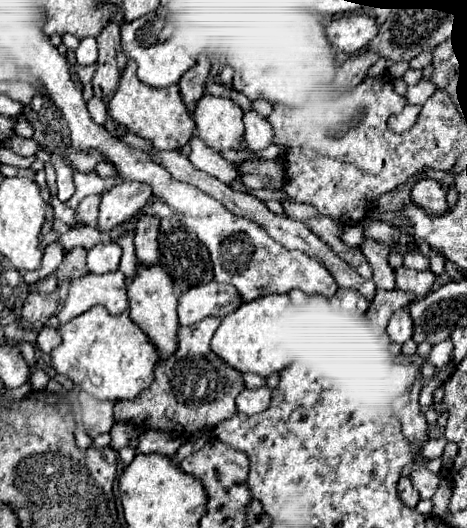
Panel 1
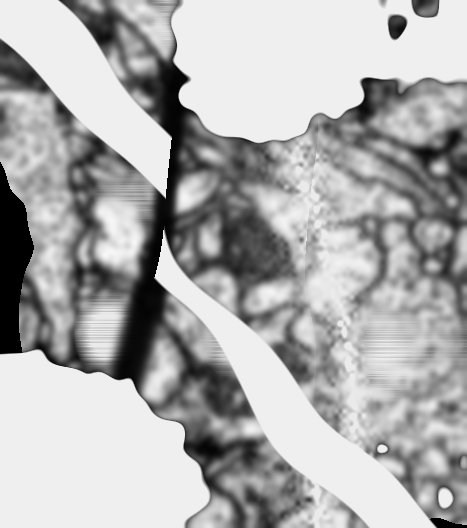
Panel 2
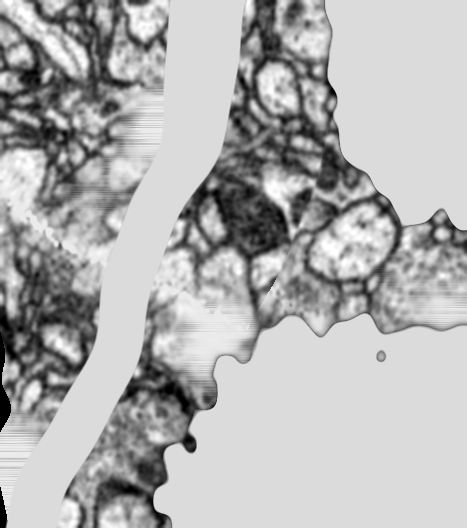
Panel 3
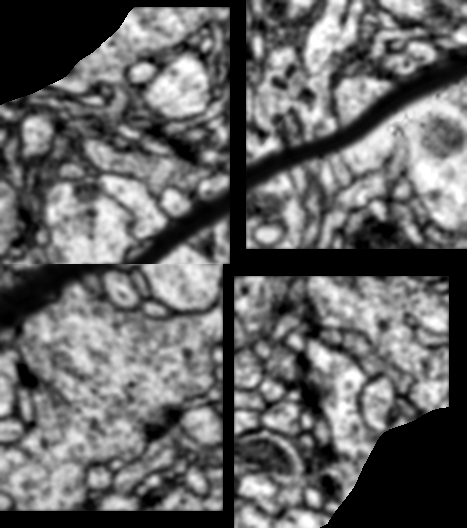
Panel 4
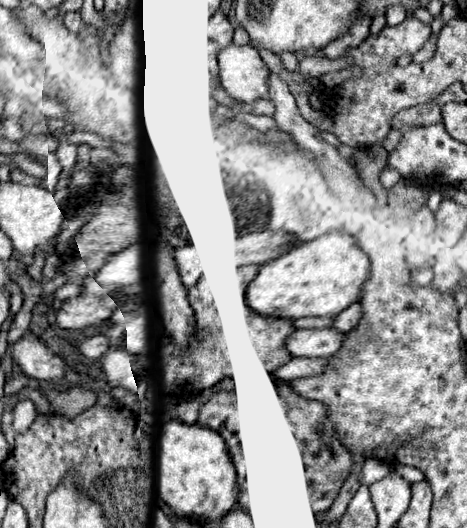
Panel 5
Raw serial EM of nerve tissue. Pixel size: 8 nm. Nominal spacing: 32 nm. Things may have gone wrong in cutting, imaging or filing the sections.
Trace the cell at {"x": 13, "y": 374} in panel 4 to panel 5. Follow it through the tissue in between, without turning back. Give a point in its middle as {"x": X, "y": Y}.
{"x": 376, "y": 468}

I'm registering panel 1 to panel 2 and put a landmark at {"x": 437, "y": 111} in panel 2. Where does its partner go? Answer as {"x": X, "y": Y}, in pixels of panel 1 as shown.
{"x": 355, "y": 177}

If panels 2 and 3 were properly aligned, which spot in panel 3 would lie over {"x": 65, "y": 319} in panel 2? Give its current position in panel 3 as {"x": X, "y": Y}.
{"x": 12, "y": 284}

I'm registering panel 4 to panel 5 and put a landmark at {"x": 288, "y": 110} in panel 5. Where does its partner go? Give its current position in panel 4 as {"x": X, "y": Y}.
{"x": 351, "y": 202}

